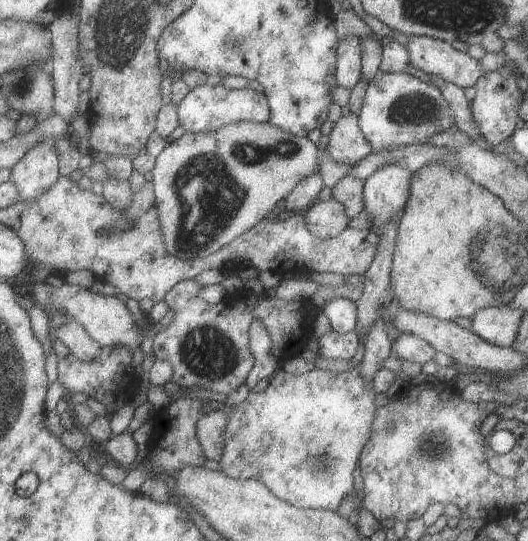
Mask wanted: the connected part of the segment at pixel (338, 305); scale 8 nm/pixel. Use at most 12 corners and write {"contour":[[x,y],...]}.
{"contour":[[338,294],[322,310],[338,333],[359,325],[359,301]]}

